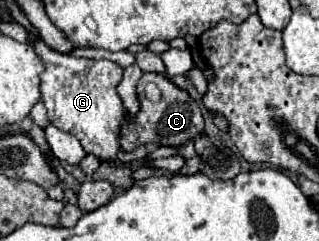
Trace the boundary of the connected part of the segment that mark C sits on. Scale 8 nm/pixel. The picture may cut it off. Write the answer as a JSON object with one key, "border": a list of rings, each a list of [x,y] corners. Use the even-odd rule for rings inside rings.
{"border":[[[143,74],[143,78],[137,82],[137,98],[141,104],[141,110],[125,122],[121,128],[119,144],[125,152],[133,152],[137,146],[173,146],[179,148],[191,140],[195,140],[203,132],[203,116],[201,108],[189,98],[189,94],[181,88],[177,88],[171,80],[167,80],[163,74]],[[155,84],[159,90],[159,102],[151,102],[145,96],[145,86]]]}

